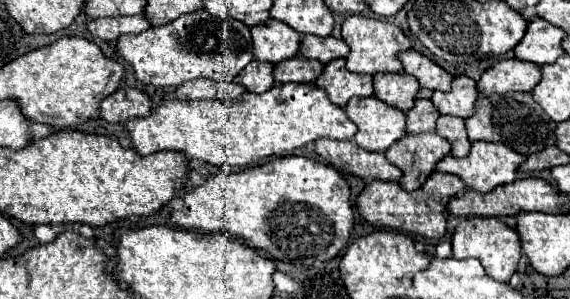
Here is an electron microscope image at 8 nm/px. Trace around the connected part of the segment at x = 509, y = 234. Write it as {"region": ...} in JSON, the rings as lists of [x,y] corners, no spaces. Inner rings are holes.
{"region":[[[464,218],[458,226],[456,232],[452,234],[452,252],[454,258],[478,258],[482,266],[486,266],[486,272],[496,278],[498,282],[508,282],[512,274],[516,272],[522,248],[520,248],[520,238],[518,232],[510,226],[506,226],[498,218]]]}

